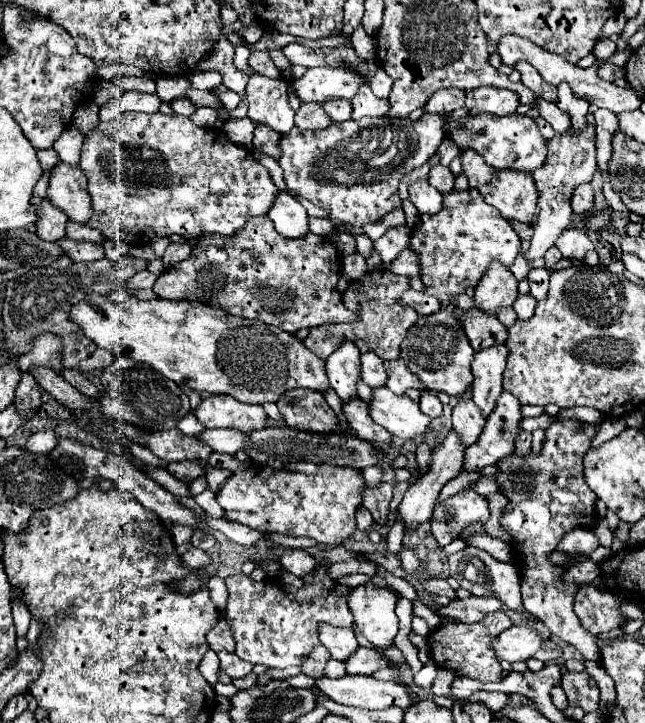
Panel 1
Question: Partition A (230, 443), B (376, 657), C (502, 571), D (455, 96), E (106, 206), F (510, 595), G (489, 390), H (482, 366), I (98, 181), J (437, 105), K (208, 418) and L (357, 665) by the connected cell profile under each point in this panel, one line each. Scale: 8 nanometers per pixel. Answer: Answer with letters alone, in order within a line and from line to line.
A
B L
C F
D J
E I
G H
K

